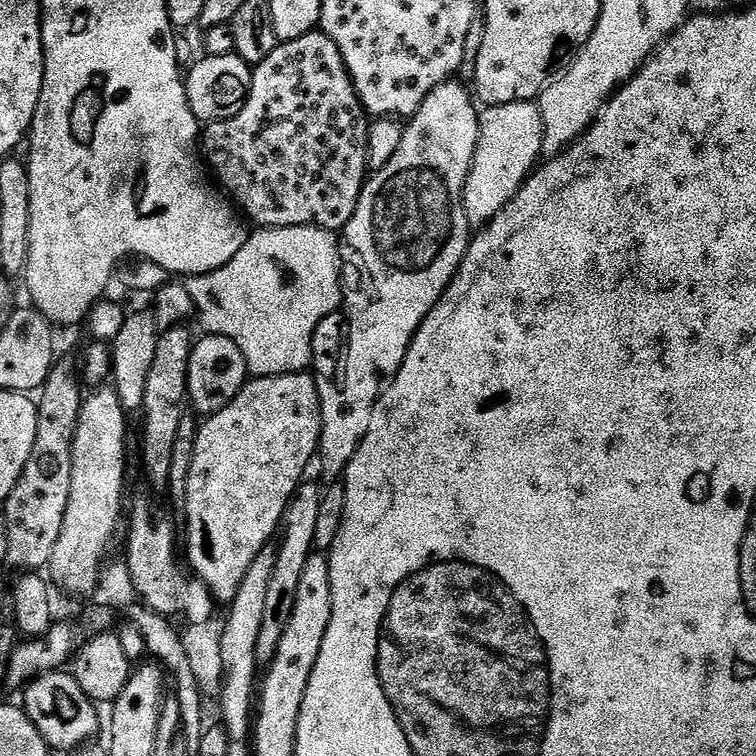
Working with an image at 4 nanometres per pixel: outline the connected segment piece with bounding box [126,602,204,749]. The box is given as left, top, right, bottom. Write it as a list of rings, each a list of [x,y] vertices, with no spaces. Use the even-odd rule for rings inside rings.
[[[135,603],[129,608],[126,618],[142,634],[147,644],[147,653],[165,668],[165,671],[169,674],[171,683],[172,680],[174,682],[174,688],[172,690],[180,704],[181,745],[184,744],[188,748],[192,747],[192,749],[199,747],[201,734],[204,729],[204,722],[202,722],[202,701],[204,701],[204,695],[200,691],[192,669],[190,669],[190,663],[184,650],[181,633],[175,630],[171,625],[173,623],[167,617],[158,615],[151,608],[145,607],[143,603]]]

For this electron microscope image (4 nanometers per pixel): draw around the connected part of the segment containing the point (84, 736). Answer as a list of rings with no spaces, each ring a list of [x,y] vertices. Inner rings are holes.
[[[69,671],[45,672],[28,682],[22,694],[24,694],[23,710],[46,739],[49,749],[72,752],[95,737],[93,735],[100,726],[95,710],[97,707]]]

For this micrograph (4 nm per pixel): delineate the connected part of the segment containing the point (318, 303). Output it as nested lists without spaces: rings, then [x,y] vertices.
[[[260,228],[256,232],[253,231],[242,246],[242,250],[238,250],[238,254],[234,254],[234,258],[230,258],[226,266],[213,272],[204,272],[200,276],[187,277],[186,283],[190,290],[190,298],[194,298],[196,307],[195,315],[198,320],[200,316],[203,331],[213,336],[230,338],[234,346],[242,350],[242,358],[246,358],[246,366],[253,377],[285,376],[291,372],[305,371],[312,363],[312,339],[317,326],[342,304],[342,276],[340,280],[340,264],[336,261],[336,239],[333,233],[327,232],[324,228]]]

